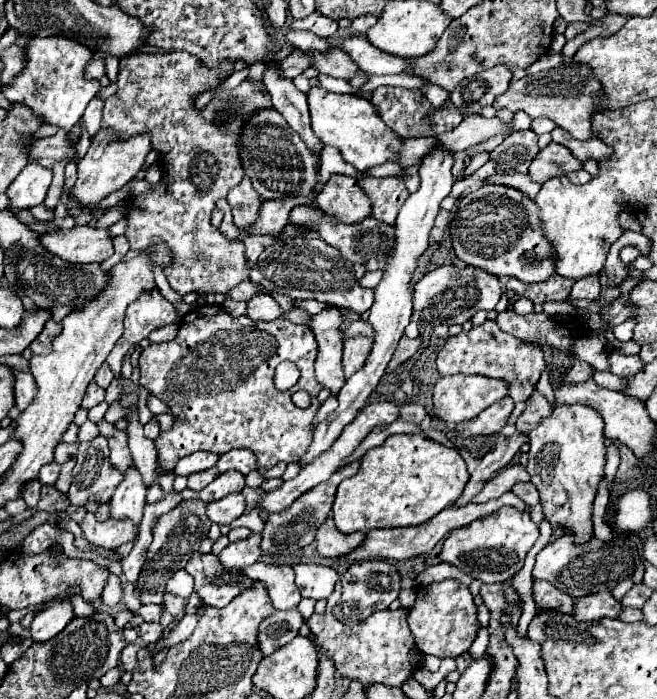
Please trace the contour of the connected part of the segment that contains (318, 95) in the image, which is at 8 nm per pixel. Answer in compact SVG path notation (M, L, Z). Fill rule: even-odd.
M312 86L308 92L308 106L314 134L324 144L338 148L342 158L358 172L366 172L386 162L400 162L400 148L404 146L404 138L386 126L370 100L352 94L334 94L322 86Z

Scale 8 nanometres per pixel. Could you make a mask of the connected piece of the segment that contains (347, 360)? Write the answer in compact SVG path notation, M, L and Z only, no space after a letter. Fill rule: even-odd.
M356 336L356 338L348 338L344 342L344 356L342 356L342 366L344 366L344 374L346 378L350 378L354 372L362 370L370 350L372 350L374 340L366 338L366 336Z

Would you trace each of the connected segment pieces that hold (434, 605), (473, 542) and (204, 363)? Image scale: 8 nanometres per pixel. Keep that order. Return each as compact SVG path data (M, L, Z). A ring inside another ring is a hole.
M452 578L442 582L432 582L416 592L416 602L408 612L408 624L420 652L438 658L446 658L446 656L456 658L458 654L467 652L481 626L477 620L477 607L472 602L472 594L468 586Z
M502 506L500 510L492 512L486 518L478 518L468 526L462 526L444 540L442 546L442 560L456 566L464 574L472 576L474 580L494 584L504 582L520 572L526 554L538 540L540 530L532 522L530 514L516 510L514 506Z
M218 304L198 306L188 312L178 328L178 336L170 342L150 344L140 356L140 384L172 408L176 424L170 432L162 432L156 438L158 460L166 472L172 472L182 456L196 450L208 450L214 454L224 454L232 448L248 448L258 458L258 470L270 470L280 460L296 462L302 458L312 444L312 420L320 402L316 400L322 386L314 378L314 360L318 354L318 342L308 326L292 324L286 318L276 318L272 322L254 322L248 316L232 316ZM290 360L302 372L302 378L290 390L278 390L274 386L276 366ZM296 390L306 390L312 398L308 408L298 408L290 396Z

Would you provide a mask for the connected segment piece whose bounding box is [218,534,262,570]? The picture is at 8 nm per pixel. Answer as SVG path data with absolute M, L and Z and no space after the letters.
M252 534L250 538L242 540L242 542L234 542L230 544L224 552L220 552L218 560L222 560L222 564L230 566L230 568L244 568L250 566L258 560L258 550L260 550L260 534Z

